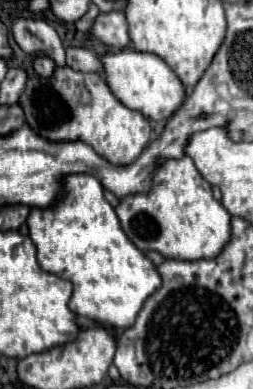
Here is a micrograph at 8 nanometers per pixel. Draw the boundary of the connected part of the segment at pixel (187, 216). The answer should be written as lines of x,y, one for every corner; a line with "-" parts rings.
188,156
182,160
160,160
152,190
148,194
122,198
116,214
124,232
140,250
156,250
164,258
174,260
216,258
232,234
232,216
212,196
212,186
202,178

